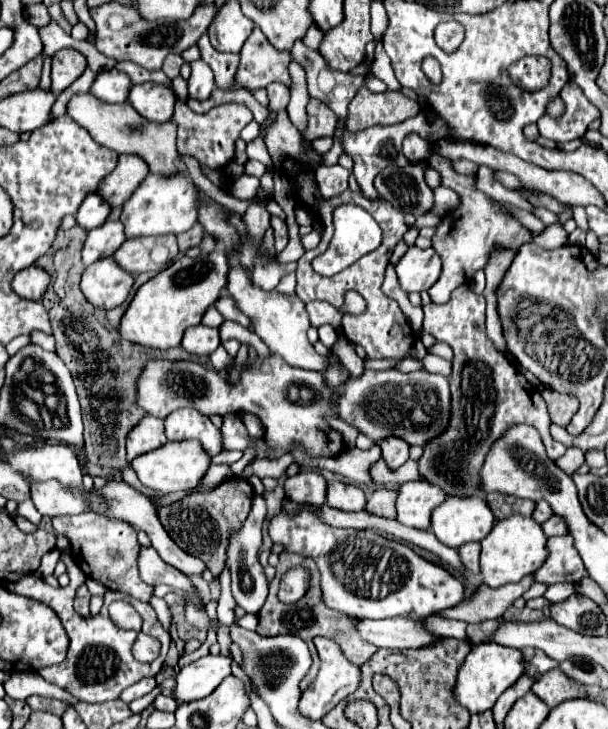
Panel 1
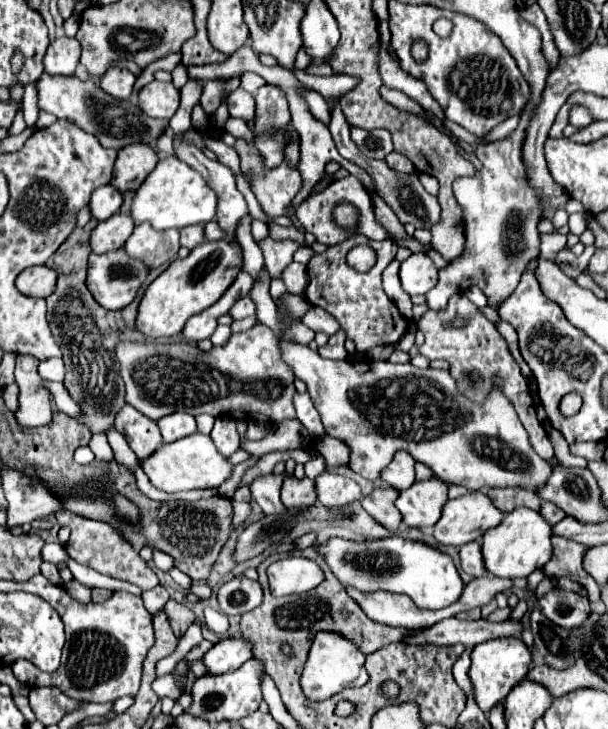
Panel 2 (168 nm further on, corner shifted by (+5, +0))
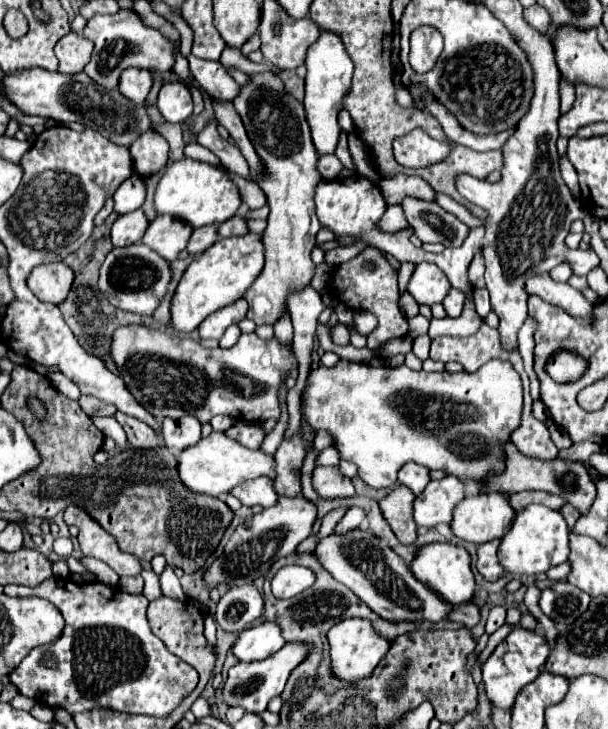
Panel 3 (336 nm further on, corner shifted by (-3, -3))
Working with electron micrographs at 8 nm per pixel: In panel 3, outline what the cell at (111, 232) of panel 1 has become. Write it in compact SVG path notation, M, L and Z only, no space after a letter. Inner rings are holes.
M134 210L130 214L118 216L118 220L112 226L114 248L122 248L122 246L130 246L130 244L140 242L140 238L146 232L146 226L148 226L148 220L142 210Z

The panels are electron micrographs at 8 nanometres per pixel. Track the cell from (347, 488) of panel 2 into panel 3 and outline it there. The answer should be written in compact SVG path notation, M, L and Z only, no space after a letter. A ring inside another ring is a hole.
M318 466L312 472L312 486L322 500L350 498L356 494L354 484L346 478L338 466Z

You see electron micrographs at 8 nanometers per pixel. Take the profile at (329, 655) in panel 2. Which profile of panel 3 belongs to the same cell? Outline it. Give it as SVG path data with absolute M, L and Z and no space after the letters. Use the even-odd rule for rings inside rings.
M350 618L330 628L328 642L330 642L330 674L346 682L370 678L372 670L378 666L378 662L386 656L390 648L390 642L382 640L382 636L374 632L370 620L362 620L362 618Z

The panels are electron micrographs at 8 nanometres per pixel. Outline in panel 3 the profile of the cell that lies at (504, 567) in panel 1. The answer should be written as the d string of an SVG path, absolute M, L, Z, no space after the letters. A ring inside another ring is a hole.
M530 504L516 514L512 528L500 542L498 560L510 574L540 574L568 560L568 526L560 512L542 504Z

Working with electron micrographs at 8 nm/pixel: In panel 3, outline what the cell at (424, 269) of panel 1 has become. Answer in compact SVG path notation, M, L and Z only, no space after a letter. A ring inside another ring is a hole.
M422 262L416 266L410 282L408 282L408 292L414 296L418 304L436 304L442 302L444 296L450 290L450 282L446 280L446 274L430 262Z

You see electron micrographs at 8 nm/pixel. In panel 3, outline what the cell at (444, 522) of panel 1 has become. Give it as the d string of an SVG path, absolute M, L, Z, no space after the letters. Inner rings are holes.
M500 492L466 496L454 508L450 528L456 538L472 544L484 544L502 538L512 524L516 512Z

